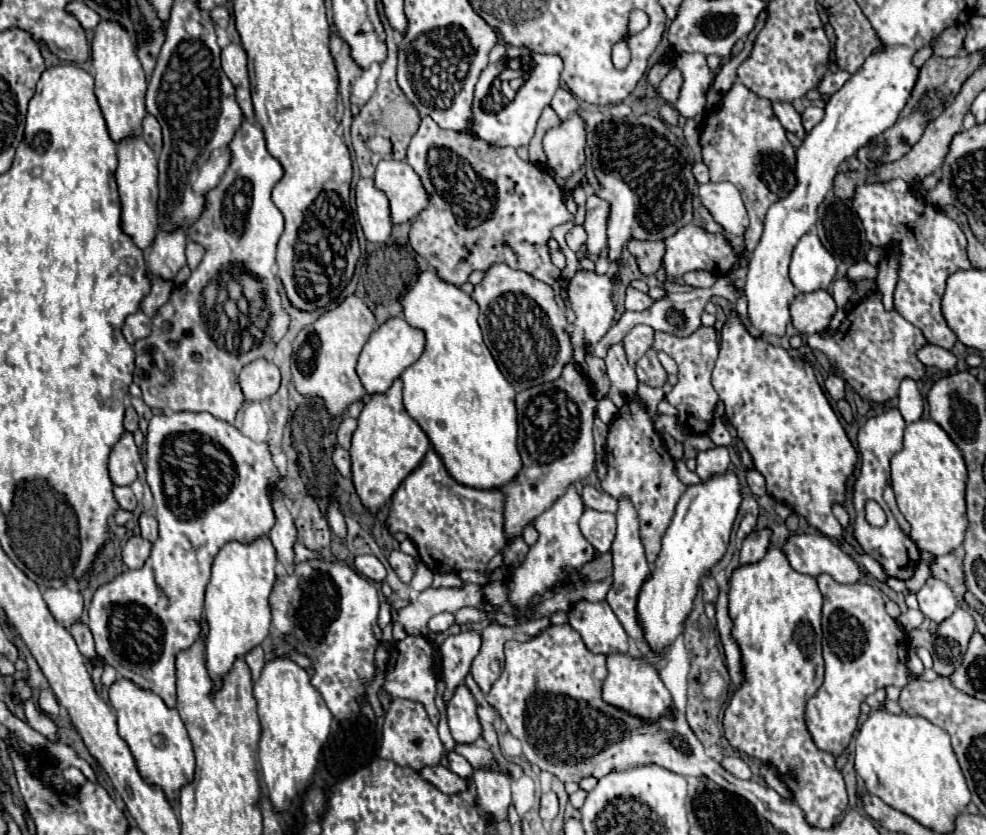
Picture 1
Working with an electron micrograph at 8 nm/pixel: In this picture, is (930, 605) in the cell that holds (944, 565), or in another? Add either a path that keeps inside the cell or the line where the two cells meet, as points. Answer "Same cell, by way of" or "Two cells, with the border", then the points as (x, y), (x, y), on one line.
Two cells, with the border (932, 575), (939, 580), (944, 580), (949, 585), (949, 588), (957, 597), (958, 605)

